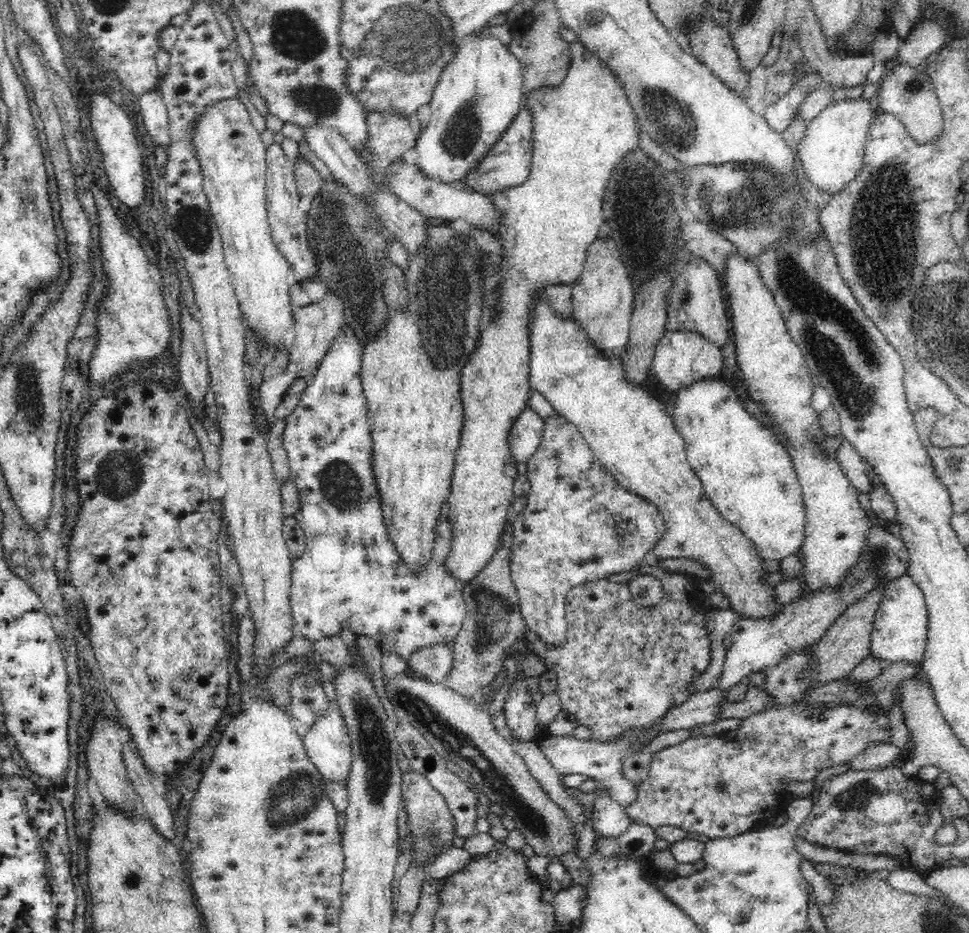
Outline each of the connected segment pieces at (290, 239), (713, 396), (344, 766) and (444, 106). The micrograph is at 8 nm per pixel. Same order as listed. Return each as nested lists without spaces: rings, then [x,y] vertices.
[[[275,142],[267,147],[266,184],[268,220],[277,248],[289,264],[289,267],[294,270],[294,277],[298,284],[302,284],[307,279],[318,279],[317,256],[309,245],[306,213],[303,213],[298,205],[301,196],[295,181],[295,168],[290,160],[288,160],[280,144]]]
[[[706,377],[689,385],[681,385],[676,392],[674,406],[668,406],[665,411],[672,417],[675,429],[686,443],[687,461],[700,477],[704,495],[715,504],[724,519],[736,524],[744,536],[752,540],[761,557],[781,561],[800,550],[805,537],[807,516],[802,485],[784,444],[770,428],[746,411],[740,399],[741,396],[728,382]]]
[[[321,678],[321,685],[328,697],[330,710],[314,721],[312,726],[309,726],[307,733],[303,737],[304,748],[308,753],[308,759],[318,769],[318,773],[324,777],[326,782],[344,782],[348,780],[348,775],[351,769],[353,752],[351,738],[349,737],[348,727],[344,721],[343,714],[338,708],[336,693],[334,692],[333,684],[325,678]]]
[[[488,33],[476,35],[468,42],[461,41],[455,49],[453,57],[441,69],[439,79],[433,88],[429,103],[432,109],[431,121],[414,146],[418,152],[418,161],[414,166],[419,168],[420,173],[451,185],[468,174],[485,157],[485,153],[492,148],[523,108],[523,72],[520,61],[508,51],[507,44]]]

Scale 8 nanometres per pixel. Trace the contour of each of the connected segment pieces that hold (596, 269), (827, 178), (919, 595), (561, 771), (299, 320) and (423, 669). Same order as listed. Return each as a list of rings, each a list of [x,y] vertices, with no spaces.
[[[612,237],[598,238],[586,254],[580,278],[571,284],[572,318],[585,331],[601,358],[620,359],[628,342],[628,328],[635,307],[632,281]]]
[[[863,97],[846,98],[830,104],[818,117],[808,124],[804,137],[797,144],[797,162],[801,164],[802,175],[820,193],[836,196],[846,190],[863,168],[864,146],[873,118],[878,113]]]
[[[908,574],[894,578],[884,590],[884,598],[877,606],[873,618],[869,655],[877,659],[888,660],[890,663],[904,661],[916,663],[920,670],[914,676],[923,672],[922,662],[926,654],[929,619],[925,596]]]
[[[556,731],[550,732],[550,736],[538,741],[539,749],[552,764],[556,774],[568,776],[568,774],[581,774],[587,778],[598,780],[609,792],[612,800],[623,807],[632,804],[637,797],[637,786],[622,775],[622,762],[627,756],[625,749],[629,747],[628,738],[618,738],[615,742],[596,743],[577,739],[572,736],[561,736]]]
[[[327,291],[319,302],[305,307],[293,308],[293,331],[289,344],[290,361],[298,365],[296,377],[306,377],[316,373],[321,358],[328,352],[329,345],[336,338],[338,330],[345,324],[344,301],[334,291]]]
[[[438,643],[413,652],[407,666],[414,672],[423,674],[426,680],[440,684],[448,676],[452,663],[453,649],[450,649],[448,644]]]

